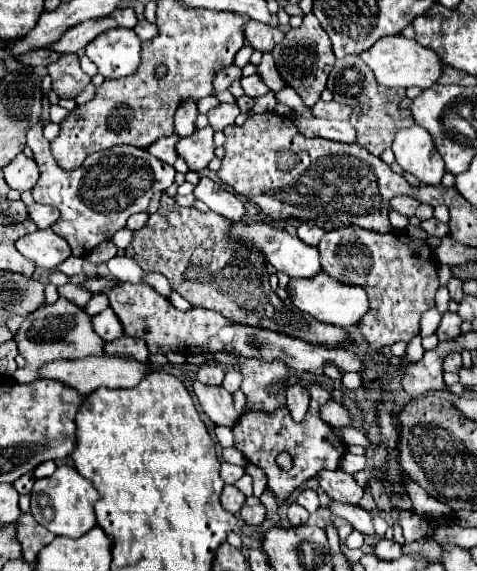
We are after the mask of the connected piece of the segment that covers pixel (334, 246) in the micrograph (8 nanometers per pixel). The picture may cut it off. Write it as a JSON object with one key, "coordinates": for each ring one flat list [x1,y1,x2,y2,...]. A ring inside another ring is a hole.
{"coordinates":[[352,225,328,231,318,243,318,251,322,269,330,277,340,283,366,287,370,311,362,319,360,329,372,351,394,345,396,341,408,343,418,335,420,313,434,307,434,293,438,289,436,259,424,241,408,235,382,235]]}

